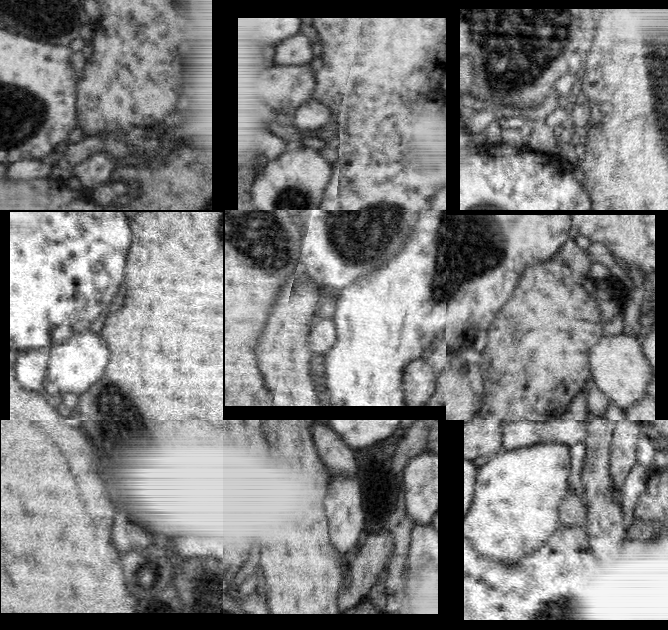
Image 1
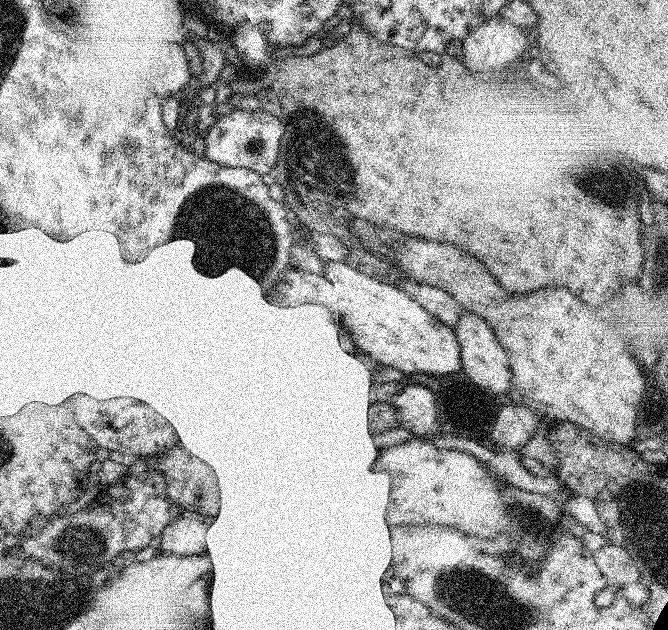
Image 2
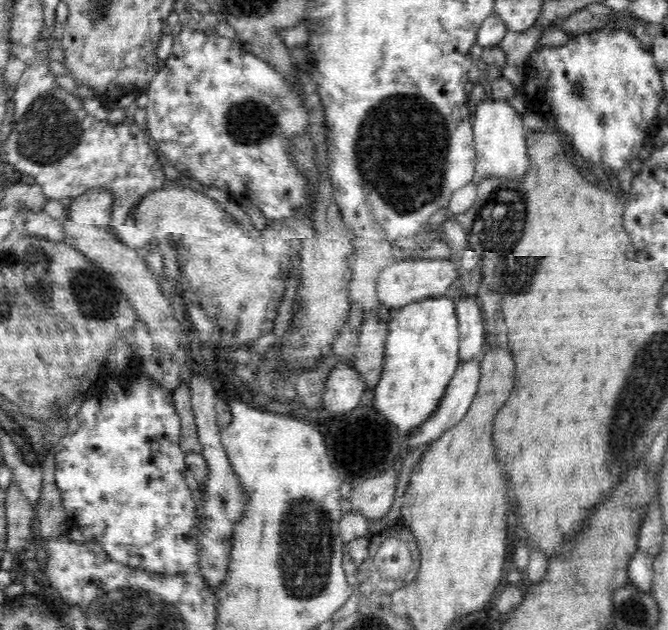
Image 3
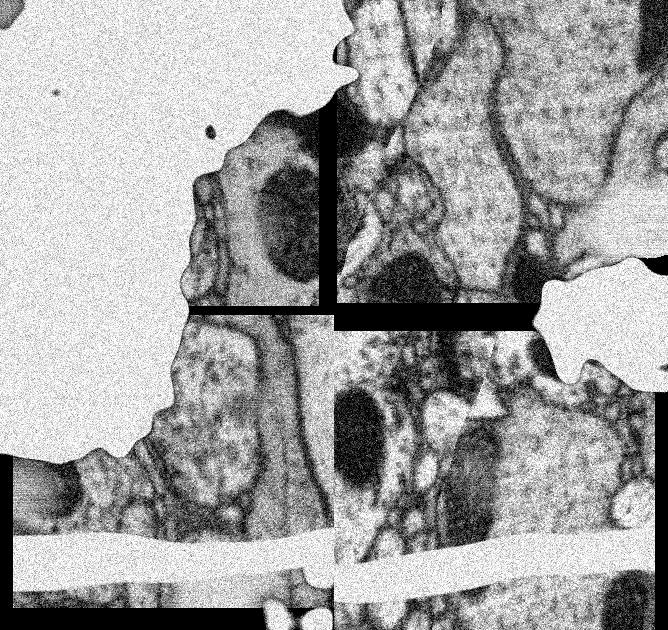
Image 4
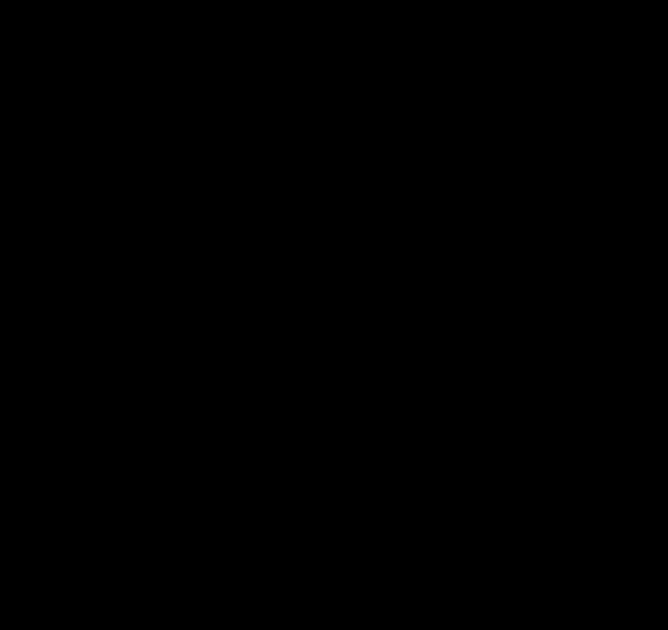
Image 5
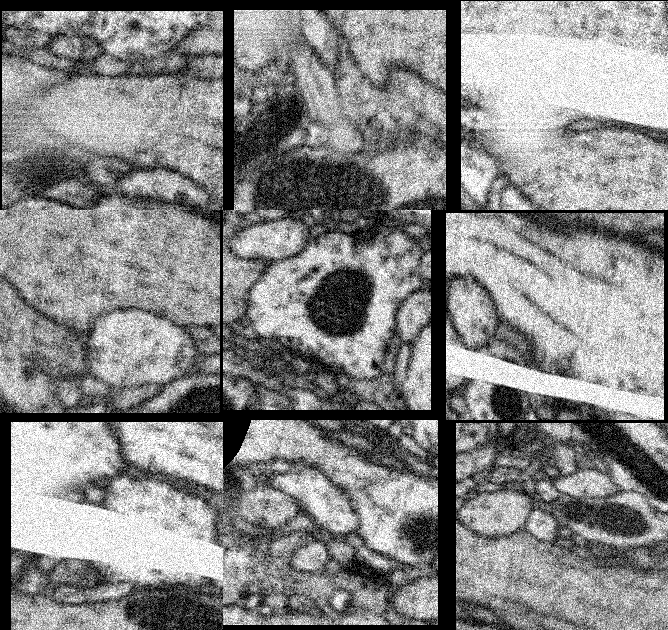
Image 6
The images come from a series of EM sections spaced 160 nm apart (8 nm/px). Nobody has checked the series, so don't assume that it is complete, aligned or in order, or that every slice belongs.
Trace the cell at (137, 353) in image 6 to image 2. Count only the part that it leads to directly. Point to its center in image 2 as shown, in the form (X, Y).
(491, 44)

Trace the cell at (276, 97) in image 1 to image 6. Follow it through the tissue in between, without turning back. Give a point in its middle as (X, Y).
(418, 310)

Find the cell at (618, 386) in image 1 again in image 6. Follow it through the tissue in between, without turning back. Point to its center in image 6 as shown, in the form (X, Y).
(586, 484)

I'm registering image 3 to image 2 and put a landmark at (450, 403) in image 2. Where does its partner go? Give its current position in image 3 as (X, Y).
(365, 430)

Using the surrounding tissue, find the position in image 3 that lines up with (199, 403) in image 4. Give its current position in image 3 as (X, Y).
(205, 102)

